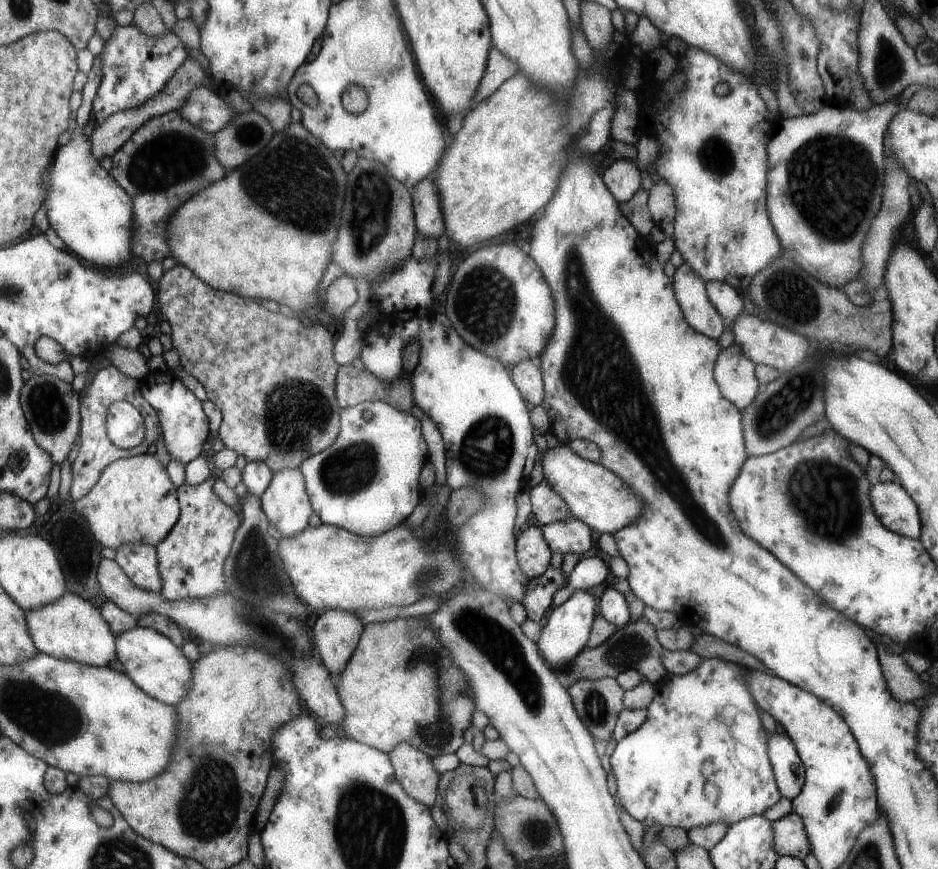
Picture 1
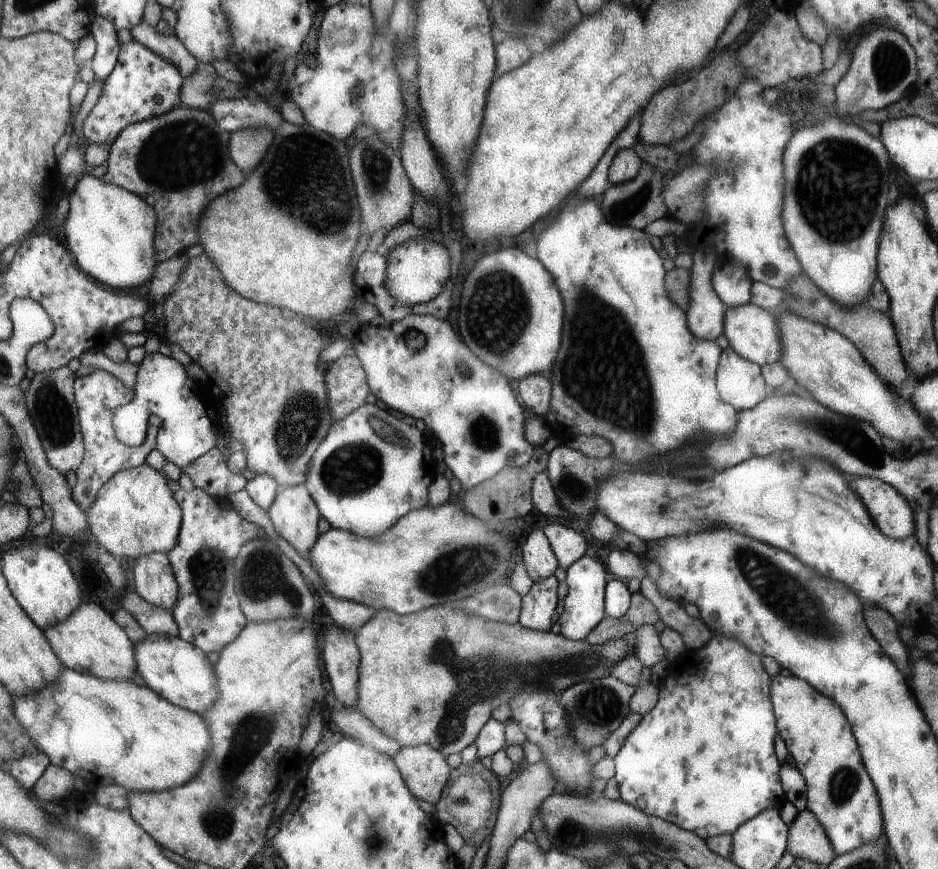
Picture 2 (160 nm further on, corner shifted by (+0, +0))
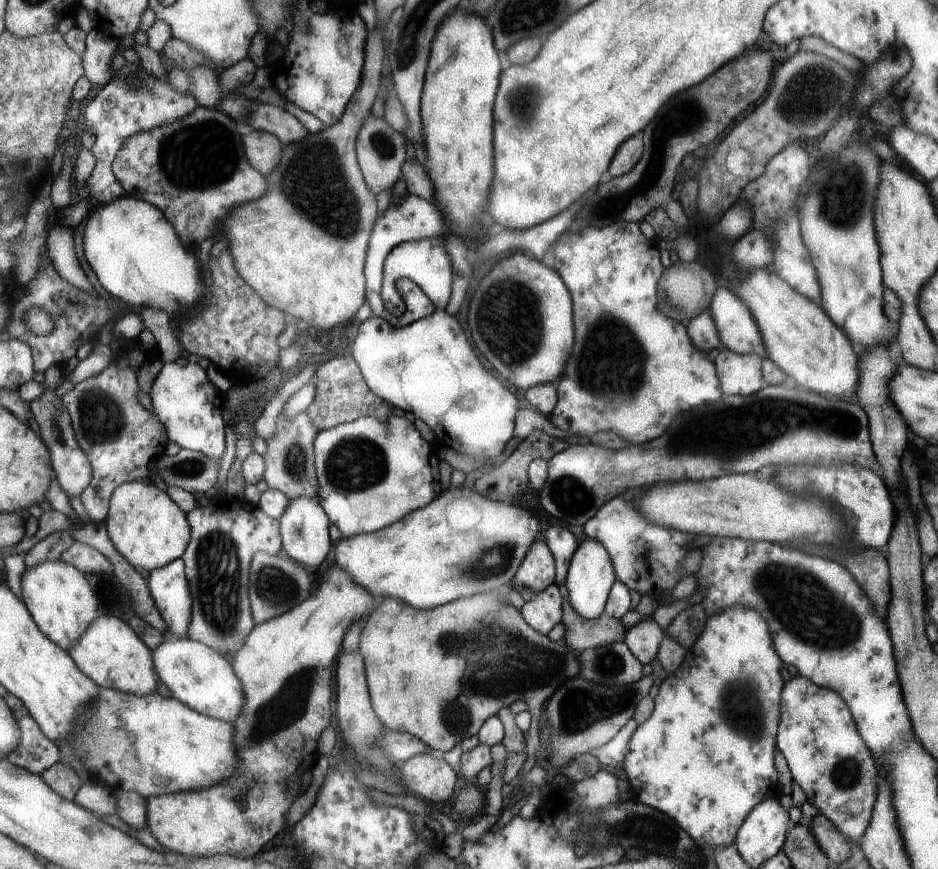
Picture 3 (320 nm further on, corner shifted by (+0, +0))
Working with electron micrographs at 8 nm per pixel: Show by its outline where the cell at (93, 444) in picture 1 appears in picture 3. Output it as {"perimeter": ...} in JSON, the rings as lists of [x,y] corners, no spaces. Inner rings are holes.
{"perimeter":[[[113,357],[102,371],[82,380],[62,395],[79,444],[91,459],[93,478],[80,500],[91,521],[97,523],[105,522],[109,500],[123,483],[151,479],[149,462],[162,456],[168,443],[163,421],[139,402],[137,376],[143,368],[143,360],[150,359],[137,359],[135,368],[121,368]]]}

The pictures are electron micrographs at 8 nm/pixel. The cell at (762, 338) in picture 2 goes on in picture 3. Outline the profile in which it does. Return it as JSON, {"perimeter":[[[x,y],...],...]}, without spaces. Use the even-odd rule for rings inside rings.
{"perimeter":[[[717,286],[708,311],[725,348],[740,355],[767,358],[753,313],[735,293]]]}

